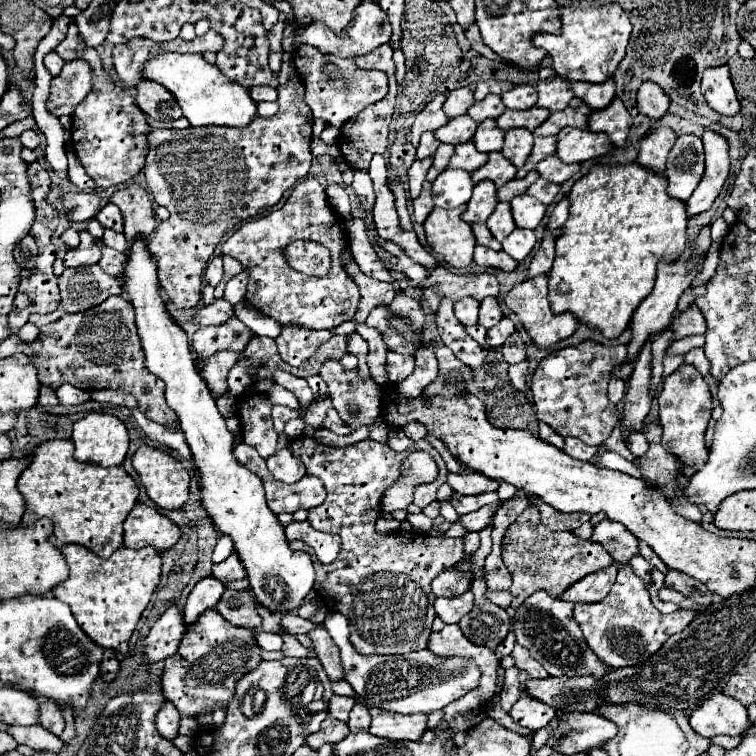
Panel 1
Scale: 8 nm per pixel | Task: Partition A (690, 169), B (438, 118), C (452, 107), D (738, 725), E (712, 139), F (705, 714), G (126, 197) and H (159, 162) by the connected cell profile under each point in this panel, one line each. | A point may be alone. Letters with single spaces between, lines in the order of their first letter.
A
B
C
D F
E
G
H

